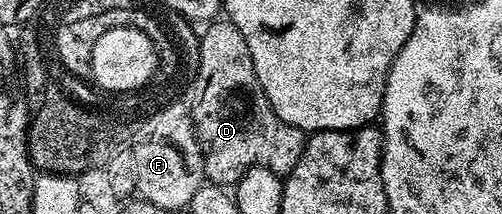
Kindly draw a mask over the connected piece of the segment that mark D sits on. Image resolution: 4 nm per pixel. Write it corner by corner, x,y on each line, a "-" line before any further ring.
216,20
211,27
203,30
200,44
197,77
191,85
191,130
196,145
199,150
201,146
201,154
205,157
204,177
214,186
233,188
252,166
271,168
271,172
282,176
291,173
295,164
299,164
299,156
305,147
306,131
287,124
271,108
255,76
255,64
251,64
251,52
247,52
247,40
243,40
243,32
239,32
233,22

